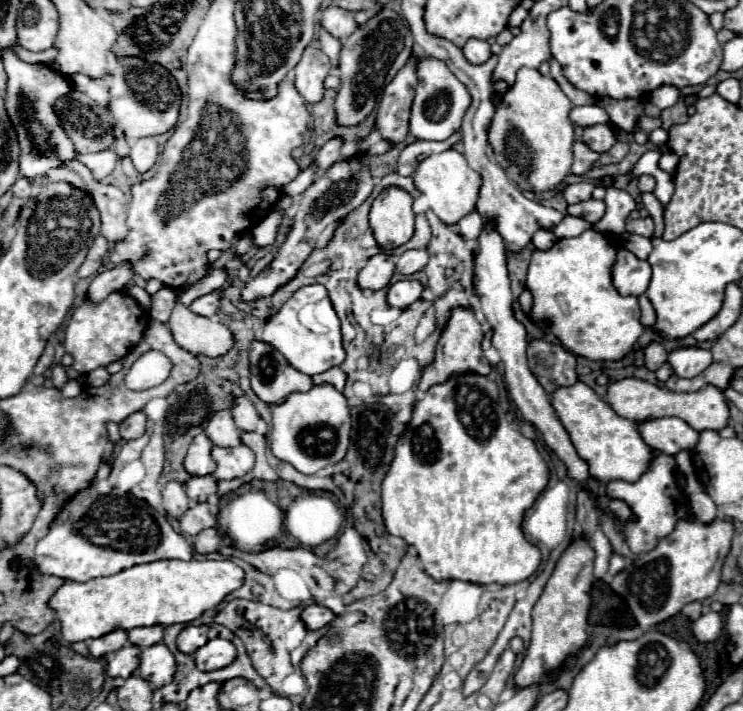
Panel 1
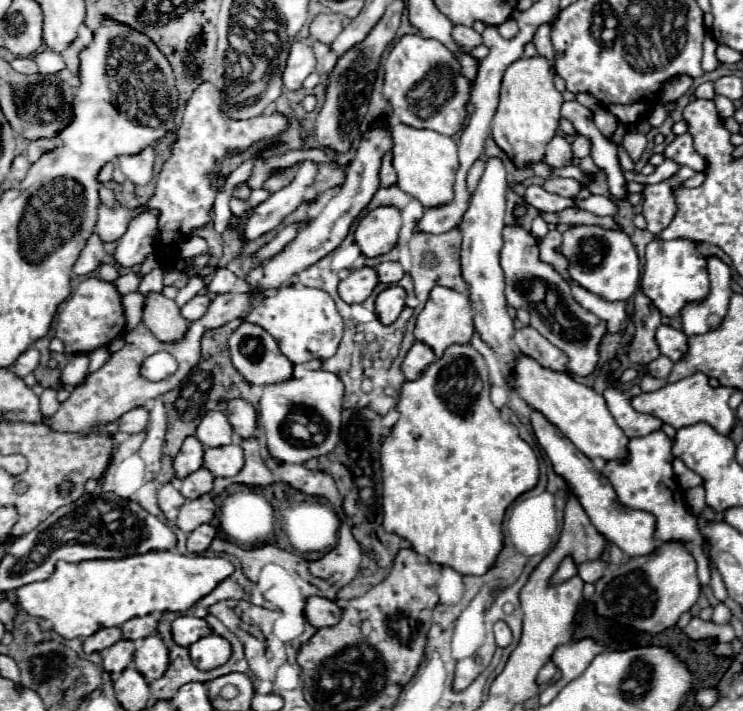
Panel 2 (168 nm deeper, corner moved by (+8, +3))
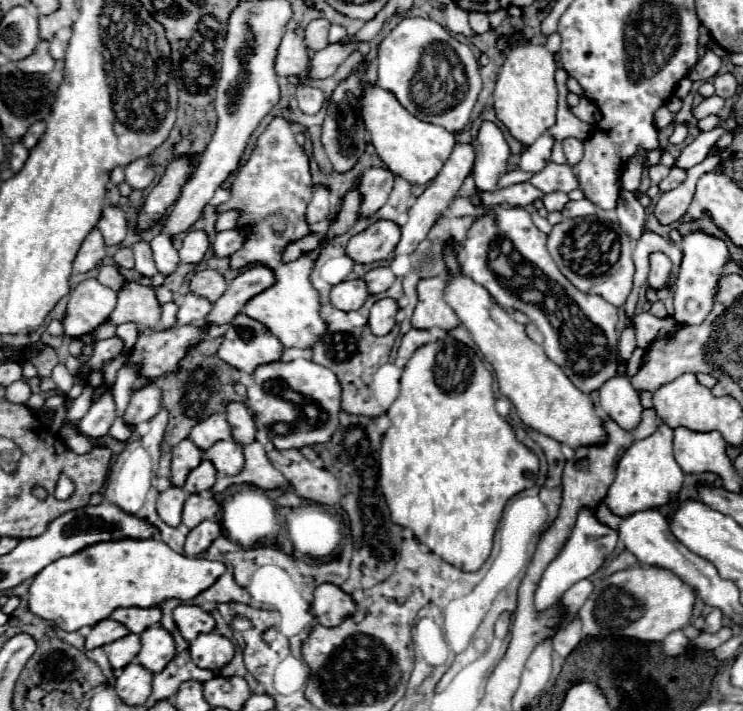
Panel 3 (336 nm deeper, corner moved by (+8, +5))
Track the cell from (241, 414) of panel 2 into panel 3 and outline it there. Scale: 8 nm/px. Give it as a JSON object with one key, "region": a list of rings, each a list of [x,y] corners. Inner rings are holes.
{"region":[[[229,403],[227,405],[227,421],[233,429],[233,439],[241,445],[249,445],[255,441],[255,421],[253,413],[245,403]]]}

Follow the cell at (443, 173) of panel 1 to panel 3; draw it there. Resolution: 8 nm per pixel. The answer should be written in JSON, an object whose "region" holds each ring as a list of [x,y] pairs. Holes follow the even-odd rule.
{"region":[[[367,83],[363,87],[361,117],[369,131],[369,141],[375,147],[379,159],[385,163],[385,167],[393,175],[401,175],[413,185],[423,185],[423,183],[435,179],[455,147],[453,133],[449,133],[443,127],[425,123],[425,121],[417,119],[415,115],[409,115],[409,111],[405,111],[405,107],[401,107],[397,97],[379,85]]]}

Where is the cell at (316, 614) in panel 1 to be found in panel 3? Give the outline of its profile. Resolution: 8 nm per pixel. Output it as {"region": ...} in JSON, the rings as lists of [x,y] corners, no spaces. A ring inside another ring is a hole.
{"region":[[[323,583],[315,589],[313,599],[313,613],[317,621],[325,627],[335,627],[343,619],[355,613],[355,601],[349,593],[341,591],[341,587],[333,583]]]}

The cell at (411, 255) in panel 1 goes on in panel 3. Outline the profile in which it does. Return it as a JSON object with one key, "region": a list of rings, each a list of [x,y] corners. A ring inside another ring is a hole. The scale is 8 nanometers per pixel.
{"region":[[[375,267],[375,269],[371,269],[371,271],[363,277],[363,281],[365,281],[365,285],[367,285],[367,291],[369,291],[371,295],[375,295],[375,293],[387,291],[387,289],[393,285],[395,275],[391,273],[389,267]]]}

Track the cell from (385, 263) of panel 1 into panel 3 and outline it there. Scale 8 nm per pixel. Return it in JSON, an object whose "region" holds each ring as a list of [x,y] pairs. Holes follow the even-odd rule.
{"region":[[[355,279],[335,285],[329,293],[329,299],[331,305],[339,311],[357,311],[365,303],[367,295],[367,285],[361,279]]]}

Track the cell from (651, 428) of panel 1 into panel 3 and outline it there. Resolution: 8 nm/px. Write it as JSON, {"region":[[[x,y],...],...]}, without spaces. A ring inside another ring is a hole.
{"region":[[[625,375],[611,377],[599,389],[599,403],[603,413],[617,421],[623,429],[635,429],[641,421],[643,405],[639,401],[639,393]]]}

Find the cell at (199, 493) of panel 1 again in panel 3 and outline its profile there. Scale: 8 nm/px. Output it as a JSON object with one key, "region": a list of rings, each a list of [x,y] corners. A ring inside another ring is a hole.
{"region":[[[201,461],[201,465],[189,473],[183,489],[187,493],[199,493],[211,489],[213,485],[215,485],[215,467],[209,461]]]}

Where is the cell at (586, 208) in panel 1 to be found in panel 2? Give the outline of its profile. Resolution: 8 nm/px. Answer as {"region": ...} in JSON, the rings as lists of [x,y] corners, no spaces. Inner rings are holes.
{"region":[[[531,185],[527,189],[525,203],[535,207],[537,211],[561,211],[561,209],[567,209],[567,207],[577,207],[573,199],[553,195],[553,193],[549,193],[549,191],[545,191],[543,187],[537,187],[537,185]]]}

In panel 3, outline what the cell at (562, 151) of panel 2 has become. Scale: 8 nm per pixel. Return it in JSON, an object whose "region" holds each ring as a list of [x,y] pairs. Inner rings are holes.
{"region":[[[545,133],[533,145],[525,147],[525,151],[521,153],[521,159],[519,159],[519,169],[529,171],[529,173],[541,171],[547,165],[549,157],[551,157],[553,143],[555,143],[555,139]]]}

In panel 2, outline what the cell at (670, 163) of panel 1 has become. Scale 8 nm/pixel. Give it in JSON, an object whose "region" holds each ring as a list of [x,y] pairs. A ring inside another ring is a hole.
{"region":[[[689,133],[675,137],[675,141],[671,141],[665,151],[663,157],[679,163],[679,165],[687,165],[693,171],[701,171],[705,169],[705,161],[701,161],[701,157],[695,157],[695,149],[693,149],[693,139]]]}

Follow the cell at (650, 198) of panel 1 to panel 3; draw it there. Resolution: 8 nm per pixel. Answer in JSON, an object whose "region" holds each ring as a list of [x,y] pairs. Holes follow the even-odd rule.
{"region":[[[717,153],[709,155],[703,163],[687,169],[687,179],[677,189],[671,189],[671,191],[667,191],[667,193],[661,195],[661,199],[659,199],[657,207],[655,207],[655,215],[657,215],[657,219],[663,225],[675,223],[687,211],[687,207],[689,207],[689,203],[693,199],[693,191],[695,191],[695,185],[699,181],[699,177],[703,173],[713,171],[715,165],[717,165],[717,161],[719,161]]]}

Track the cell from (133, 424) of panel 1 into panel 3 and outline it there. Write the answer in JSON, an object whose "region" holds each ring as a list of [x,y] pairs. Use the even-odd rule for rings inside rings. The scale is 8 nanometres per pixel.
{"region":[[[145,381],[133,391],[123,419],[125,423],[139,425],[155,417],[159,409],[161,409],[161,387],[157,385],[157,381]]]}

